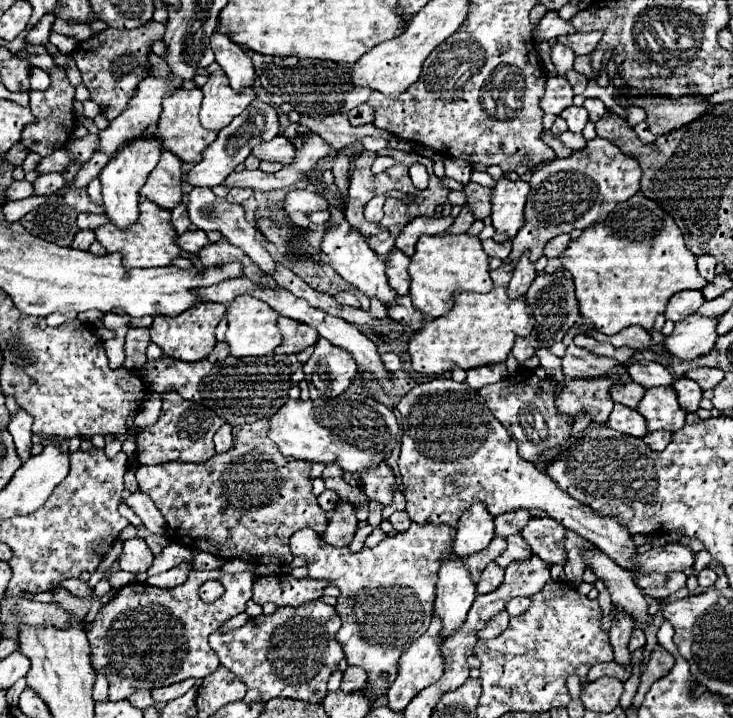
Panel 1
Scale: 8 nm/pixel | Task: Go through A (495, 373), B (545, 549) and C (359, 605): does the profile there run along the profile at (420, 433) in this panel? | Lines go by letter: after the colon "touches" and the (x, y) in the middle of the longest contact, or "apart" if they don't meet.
A: touches (470, 386)
B: touches (557, 521)
C: touches (434, 523)

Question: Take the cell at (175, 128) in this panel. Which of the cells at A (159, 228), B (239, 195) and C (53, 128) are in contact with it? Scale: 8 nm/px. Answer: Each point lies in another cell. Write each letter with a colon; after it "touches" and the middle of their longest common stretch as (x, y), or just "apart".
A: apart
B: apart
C: apart

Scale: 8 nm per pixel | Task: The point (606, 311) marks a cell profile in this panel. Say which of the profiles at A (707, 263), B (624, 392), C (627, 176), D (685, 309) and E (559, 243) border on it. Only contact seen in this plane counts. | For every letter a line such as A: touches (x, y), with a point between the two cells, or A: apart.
A: touches (699, 272)
B: apart
C: touches (610, 212)
D: touches (678, 292)
E: touches (565, 249)

